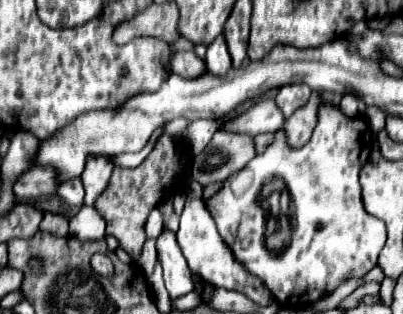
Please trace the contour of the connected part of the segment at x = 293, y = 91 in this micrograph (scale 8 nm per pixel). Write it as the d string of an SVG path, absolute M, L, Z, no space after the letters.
M287 84L287 86L279 88L275 100L277 100L277 106L281 108L281 112L285 114L285 118L289 118L297 108L305 106L309 96L311 96L309 86L305 86L305 84Z

